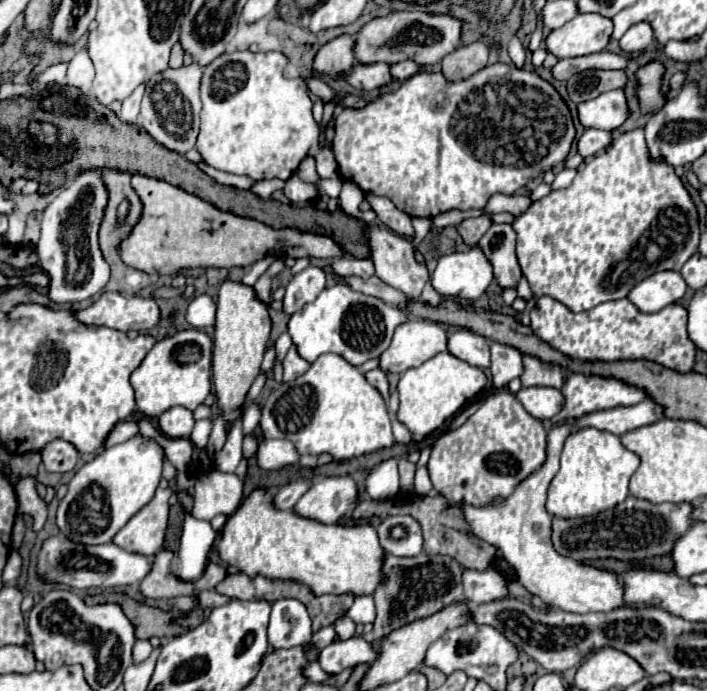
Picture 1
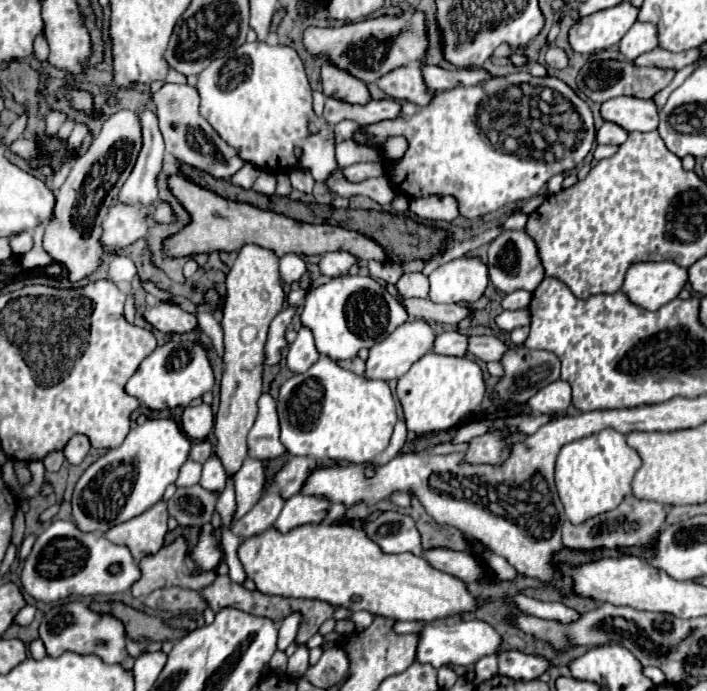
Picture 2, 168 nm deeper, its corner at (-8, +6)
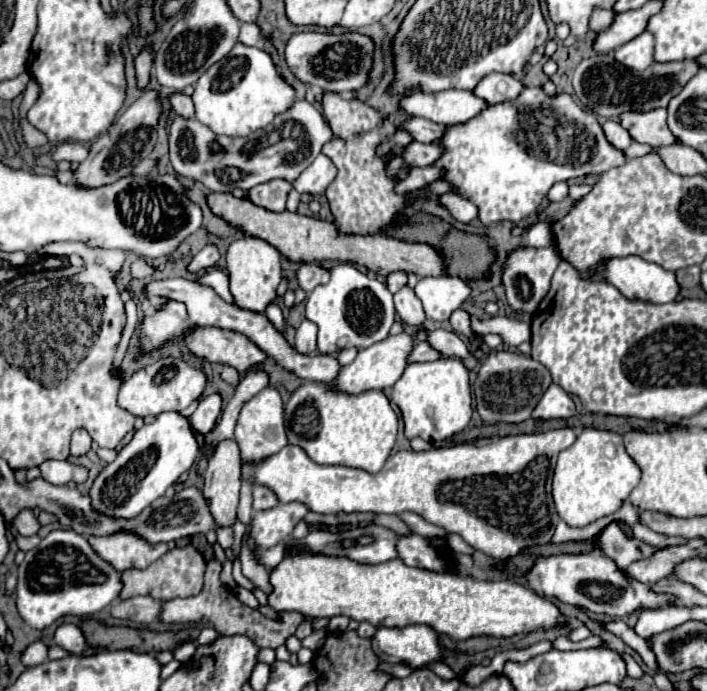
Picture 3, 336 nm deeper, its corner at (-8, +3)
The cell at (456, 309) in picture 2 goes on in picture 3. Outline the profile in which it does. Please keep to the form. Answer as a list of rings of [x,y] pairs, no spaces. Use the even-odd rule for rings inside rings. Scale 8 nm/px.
[[[472,316],[472,328],[478,334],[498,334],[504,344],[516,348],[522,342],[530,342],[530,322],[522,322],[506,316],[492,316],[478,320]]]

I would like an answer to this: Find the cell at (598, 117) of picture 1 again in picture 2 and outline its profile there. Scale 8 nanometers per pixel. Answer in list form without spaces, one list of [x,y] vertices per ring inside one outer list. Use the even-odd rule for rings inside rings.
[[[626,95],[608,99],[600,107],[600,115],[604,121],[618,123],[626,131],[654,131],[658,127],[656,105],[646,99],[632,99]]]

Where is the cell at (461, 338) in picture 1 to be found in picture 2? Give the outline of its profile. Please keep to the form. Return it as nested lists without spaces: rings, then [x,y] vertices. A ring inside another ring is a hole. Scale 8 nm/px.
[[[446,331],[438,333],[434,341],[434,353],[440,355],[456,355],[456,357],[466,357],[468,355],[468,335],[460,331]]]

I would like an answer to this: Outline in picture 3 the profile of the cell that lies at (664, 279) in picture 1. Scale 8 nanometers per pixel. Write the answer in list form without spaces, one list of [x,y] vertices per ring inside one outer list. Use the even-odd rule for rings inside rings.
[[[636,256],[604,260],[600,266],[596,266],[590,272],[588,280],[592,280],[592,282],[608,282],[608,284],[616,286],[630,300],[646,300],[646,302],[654,302],[654,304],[672,302],[678,296],[678,290],[680,290],[674,272],[668,272],[658,264],[646,262],[644,258],[636,258]]]

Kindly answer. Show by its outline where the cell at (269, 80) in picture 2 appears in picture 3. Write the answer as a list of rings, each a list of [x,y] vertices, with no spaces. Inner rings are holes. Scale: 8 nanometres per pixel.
[[[238,42],[220,62],[212,64],[200,76],[192,100],[196,106],[196,120],[214,134],[250,136],[294,104],[294,88],[280,78],[272,58],[264,50]]]

